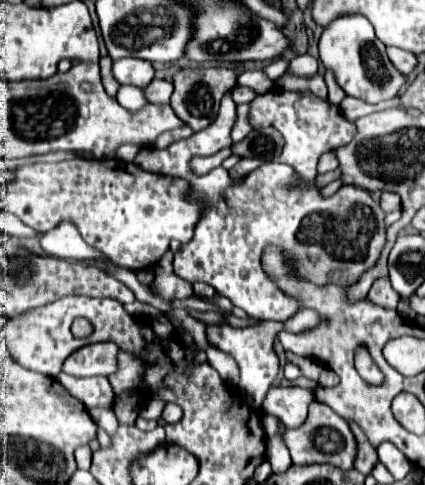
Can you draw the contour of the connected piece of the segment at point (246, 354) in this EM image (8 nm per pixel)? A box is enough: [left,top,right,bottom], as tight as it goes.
[206,321,282,409]

